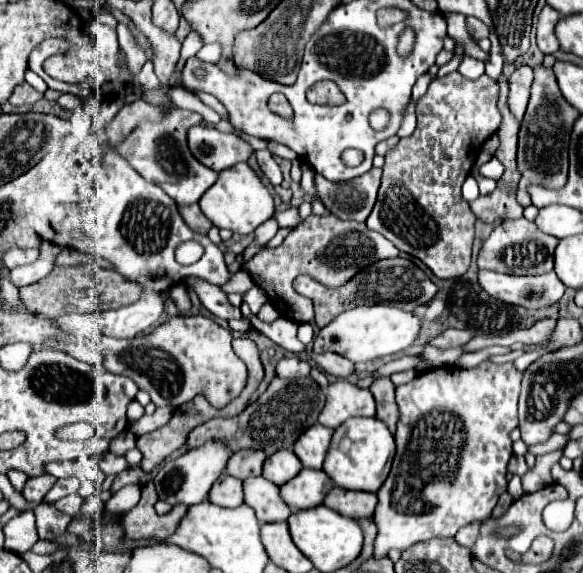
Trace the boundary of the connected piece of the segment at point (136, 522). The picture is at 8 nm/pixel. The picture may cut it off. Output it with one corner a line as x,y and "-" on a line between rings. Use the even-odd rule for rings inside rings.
146,481
142,485
142,497
140,503
130,509
128,513
122,513
118,519
118,525
124,531
124,537
128,539
142,539
142,537
154,537
154,539
166,539
170,537
180,517
186,515
186,505
176,505
168,515
158,515
154,511
154,503
158,501
156,489
152,481

